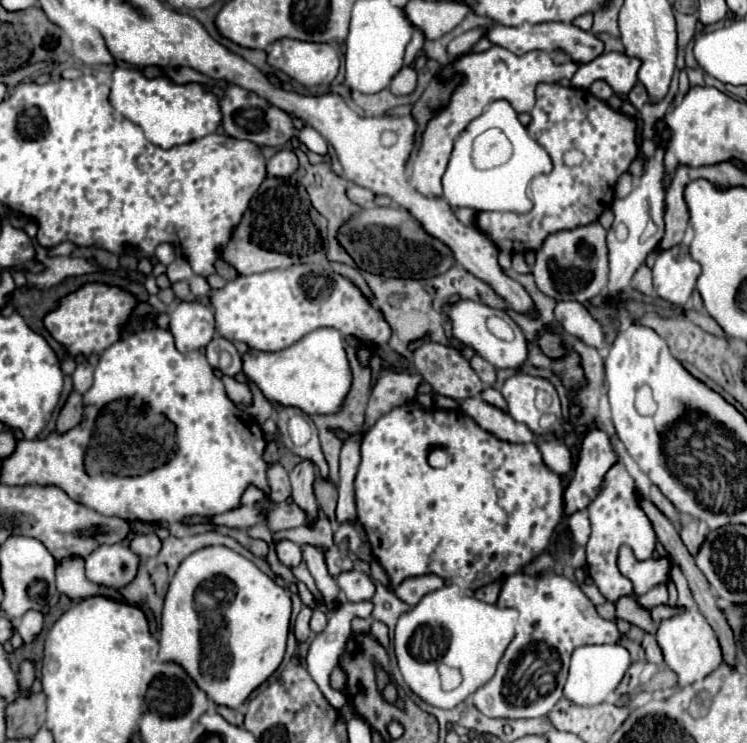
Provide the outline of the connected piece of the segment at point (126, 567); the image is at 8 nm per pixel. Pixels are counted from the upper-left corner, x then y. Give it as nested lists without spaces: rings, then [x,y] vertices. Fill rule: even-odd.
[[[103,544],[85,558],[87,578],[109,588],[127,586],[135,578],[137,566],[139,558],[123,544]]]

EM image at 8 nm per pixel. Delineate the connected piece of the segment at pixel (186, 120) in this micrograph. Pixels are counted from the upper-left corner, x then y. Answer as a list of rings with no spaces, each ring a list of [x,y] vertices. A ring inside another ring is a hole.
[[[139,68],[113,70],[109,100],[119,114],[139,124],[145,132],[145,138],[159,148],[173,148],[199,140],[217,132],[223,122],[223,114],[217,102],[219,98],[211,92],[211,86],[197,82],[173,84],[173,80],[167,76],[147,78]]]

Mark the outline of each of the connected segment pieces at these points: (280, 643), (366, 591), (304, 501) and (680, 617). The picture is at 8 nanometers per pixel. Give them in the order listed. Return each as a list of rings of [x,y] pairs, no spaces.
[[[225,546],[201,548],[183,560],[169,584],[161,618],[159,660],[183,666],[199,688],[207,692],[211,702],[239,708],[247,696],[281,664],[287,632],[290,631],[290,618],[291,594],[263,574],[251,560]]]
[[[349,570],[349,572],[341,572],[337,576],[337,584],[343,590],[343,594],[347,596],[349,602],[361,602],[361,600],[371,600],[371,596],[375,594],[375,586],[371,582],[371,578],[359,570]]]
[[[305,460],[297,464],[291,472],[291,486],[293,486],[293,502],[307,514],[307,524],[315,526],[319,518],[319,504],[313,494],[313,482],[315,482],[315,466],[313,462]]]
[[[687,610],[687,612],[675,614],[667,620],[661,620],[659,626],[657,626],[655,638],[657,638],[657,644],[663,652],[665,664],[679,676],[677,684],[681,688],[691,684],[691,682],[703,680],[723,662],[717,636],[715,636],[713,628],[707,624],[705,616],[699,610]]]

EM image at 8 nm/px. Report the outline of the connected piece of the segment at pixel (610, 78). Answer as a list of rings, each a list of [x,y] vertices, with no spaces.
[[[607,52],[591,60],[591,64],[579,66],[571,78],[571,86],[587,90],[595,80],[603,80],[613,88],[617,96],[627,96],[637,84],[639,66],[641,62],[637,58],[629,58],[621,52]]]

